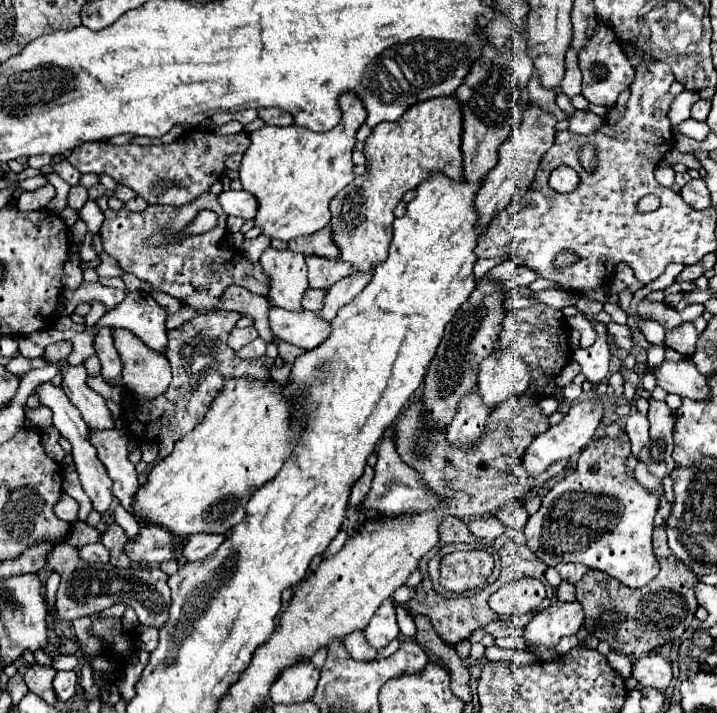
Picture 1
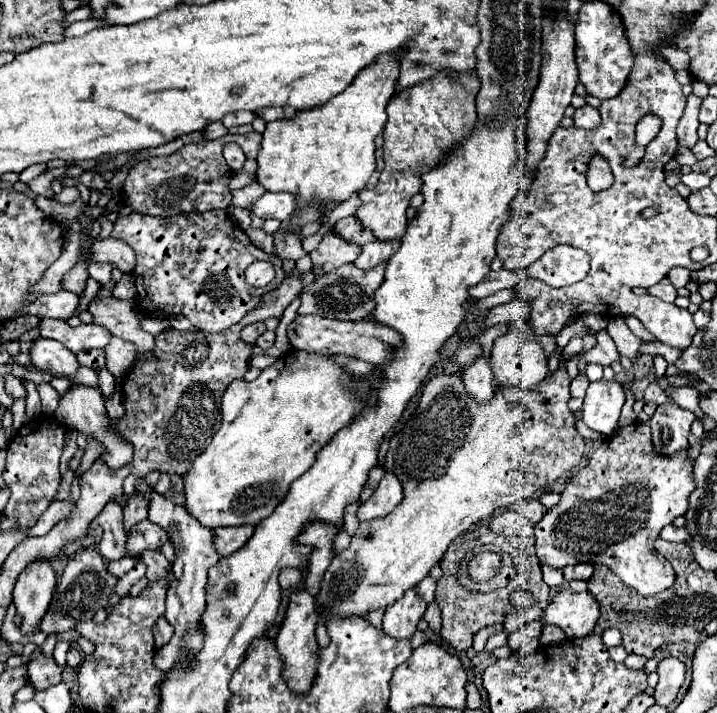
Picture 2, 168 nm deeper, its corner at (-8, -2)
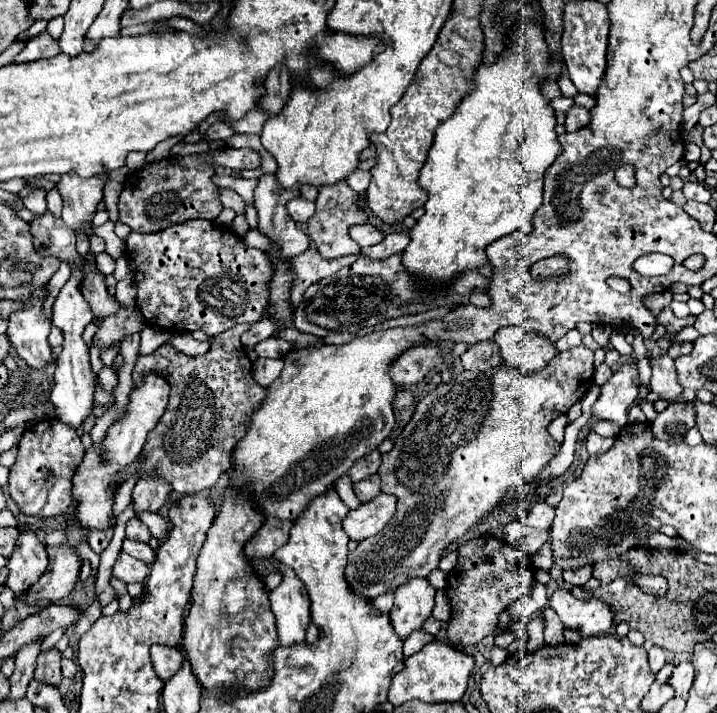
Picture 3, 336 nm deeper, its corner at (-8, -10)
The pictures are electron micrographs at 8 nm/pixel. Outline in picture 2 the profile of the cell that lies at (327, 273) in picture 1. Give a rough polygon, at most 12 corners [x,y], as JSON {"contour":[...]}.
{"contour":[[327,232],[309,256],[323,276],[355,262],[361,248]]}

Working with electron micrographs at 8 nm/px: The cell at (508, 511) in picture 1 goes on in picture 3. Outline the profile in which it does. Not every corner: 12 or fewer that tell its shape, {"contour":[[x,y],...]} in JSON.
{"contour":[[539,502],[523,518],[527,526],[543,530],[551,526],[555,508]]}

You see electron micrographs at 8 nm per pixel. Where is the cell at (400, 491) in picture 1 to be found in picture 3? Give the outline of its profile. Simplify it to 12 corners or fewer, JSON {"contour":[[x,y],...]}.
{"contour":[[381,492],[343,520],[357,542],[379,534],[397,500]]}

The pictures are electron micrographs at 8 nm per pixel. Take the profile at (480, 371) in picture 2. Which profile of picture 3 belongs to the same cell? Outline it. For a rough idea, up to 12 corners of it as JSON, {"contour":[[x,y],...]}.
{"contour":[[493,340],[469,344],[465,370],[487,372],[501,364]]}

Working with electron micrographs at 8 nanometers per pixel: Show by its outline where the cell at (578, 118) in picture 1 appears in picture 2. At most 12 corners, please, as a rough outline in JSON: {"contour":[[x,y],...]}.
{"contour":[[583,106],[575,110],[575,128],[595,130],[601,124],[597,108]]}

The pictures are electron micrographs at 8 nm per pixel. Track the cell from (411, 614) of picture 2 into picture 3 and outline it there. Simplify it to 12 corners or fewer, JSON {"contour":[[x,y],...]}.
{"contour":[[427,578],[395,590],[391,622],[399,636],[419,630],[435,606]]}

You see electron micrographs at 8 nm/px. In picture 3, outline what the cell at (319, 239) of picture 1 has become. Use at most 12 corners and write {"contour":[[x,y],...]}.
{"contour":[[371,224],[353,226],[351,238],[361,246],[379,244],[385,236]]}

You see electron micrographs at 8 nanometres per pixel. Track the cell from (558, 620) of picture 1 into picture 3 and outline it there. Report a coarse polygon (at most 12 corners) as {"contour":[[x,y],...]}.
{"contour":[[559,588],[549,606],[583,638],[609,632],[615,614],[599,598]]}

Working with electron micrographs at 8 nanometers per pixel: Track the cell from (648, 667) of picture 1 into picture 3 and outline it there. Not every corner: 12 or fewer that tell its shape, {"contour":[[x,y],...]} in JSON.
{"contour":[[679,664],[669,678],[675,696],[687,696],[693,682],[693,664]]}

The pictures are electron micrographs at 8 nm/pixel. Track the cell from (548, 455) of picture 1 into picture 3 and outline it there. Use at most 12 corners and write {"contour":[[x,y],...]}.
{"contour":[[635,358],[601,386],[597,420],[627,424],[639,396]]}

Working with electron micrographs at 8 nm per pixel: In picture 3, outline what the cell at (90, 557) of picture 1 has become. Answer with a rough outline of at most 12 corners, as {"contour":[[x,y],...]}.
{"contour":[[139,518],[127,522],[127,538],[147,542],[149,528]]}

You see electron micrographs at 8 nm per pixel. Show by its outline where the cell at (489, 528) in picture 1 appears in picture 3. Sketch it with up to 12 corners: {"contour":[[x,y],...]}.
{"contour":[[523,522],[503,526],[503,540],[533,556],[549,530],[535,530]]}

